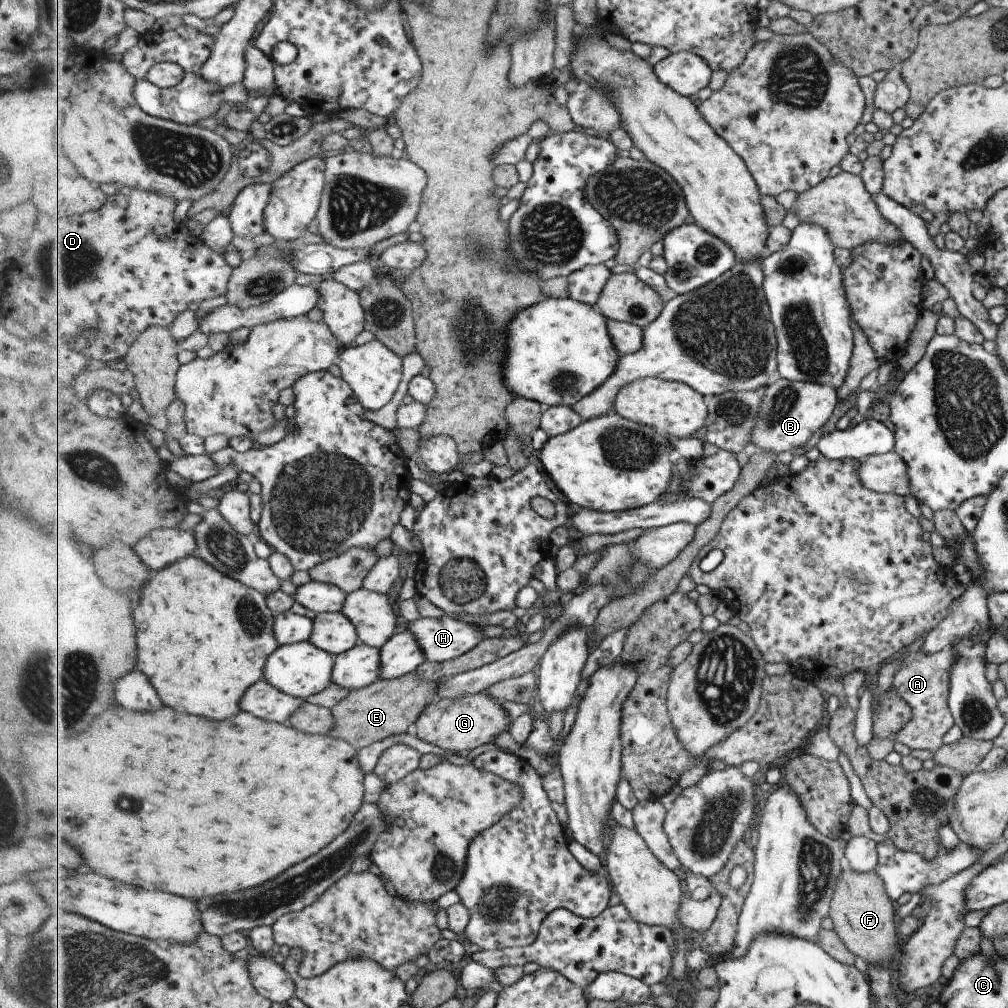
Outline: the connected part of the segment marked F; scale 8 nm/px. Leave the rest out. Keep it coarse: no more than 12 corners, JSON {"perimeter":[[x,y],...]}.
{"perimeter":[[841,870],[827,916],[866,964],[898,957],[883,882]]}

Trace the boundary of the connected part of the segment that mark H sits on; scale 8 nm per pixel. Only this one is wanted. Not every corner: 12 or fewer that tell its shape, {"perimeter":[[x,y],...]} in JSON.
{"perimeter":[[449,615],[408,622],[427,661],[473,650],[483,628]]}

